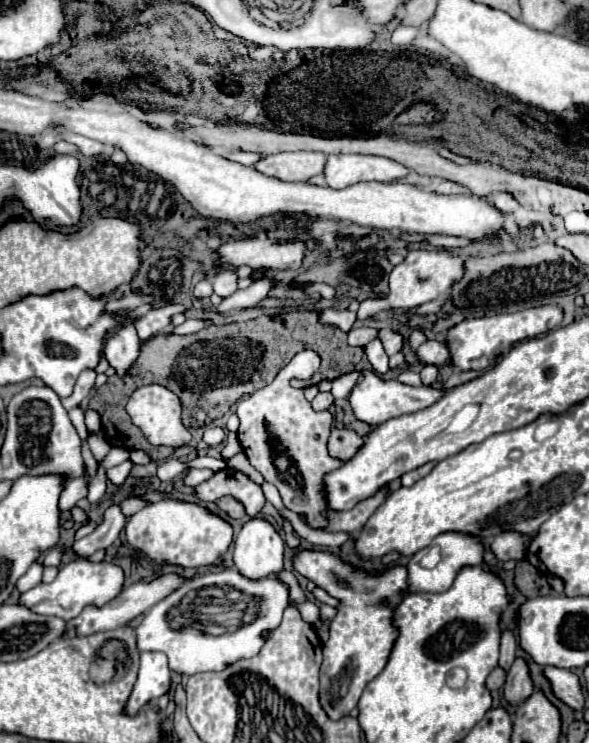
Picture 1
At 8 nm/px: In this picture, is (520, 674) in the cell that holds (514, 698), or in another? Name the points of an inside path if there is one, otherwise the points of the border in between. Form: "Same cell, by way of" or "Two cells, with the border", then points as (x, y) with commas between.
Same cell, by way of (518, 686)

